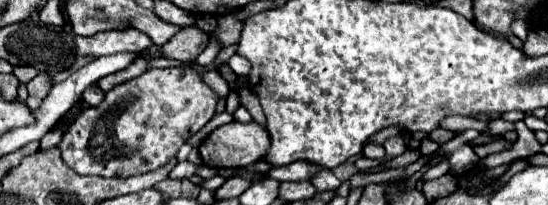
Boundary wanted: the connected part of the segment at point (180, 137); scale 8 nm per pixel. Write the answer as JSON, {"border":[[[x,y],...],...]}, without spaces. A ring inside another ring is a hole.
{"border":[[[190,68],[146,70],[142,76],[106,92],[100,106],[84,110],[68,128],[58,148],[78,174],[126,178],[166,164],[180,146],[214,114],[218,94]]]}

